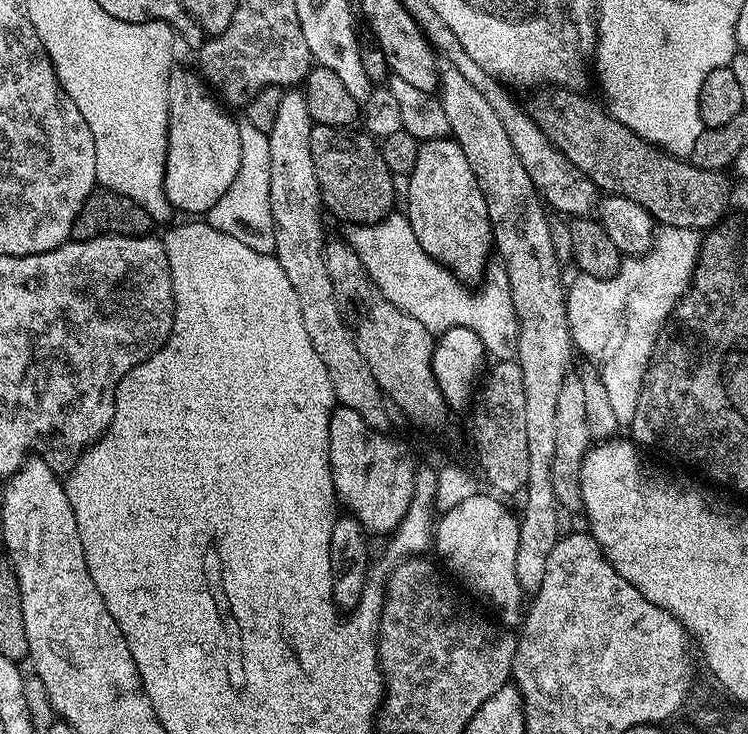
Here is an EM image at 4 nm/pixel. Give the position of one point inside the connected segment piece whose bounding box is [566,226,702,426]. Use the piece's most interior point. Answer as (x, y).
(615, 323)

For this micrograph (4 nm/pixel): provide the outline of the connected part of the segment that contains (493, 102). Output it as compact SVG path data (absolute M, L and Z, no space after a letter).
M458 38L433 40L430 45L447 63L454 66L458 74L462 75L462 78L466 79L466 82L493 107L494 114L501 119L502 126L509 135L510 144L514 147L518 160L525 167L526 174L534 182L536 191L545 203L551 209L553 207L558 212L570 214L569 216L580 218L587 215L593 209L598 196L596 184L550 143L545 132L534 122L531 113L525 107L523 110L514 100L510 94L511 89L482 69L482 66L479 66L478 62L474 61L474 58L463 49L462 42L459 42Z

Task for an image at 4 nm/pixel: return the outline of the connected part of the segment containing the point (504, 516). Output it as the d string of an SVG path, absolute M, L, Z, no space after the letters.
M469 494L458 506L447 509L440 521L434 524L434 548L440 551L440 556L465 580L473 584L484 596L489 596L500 608L516 608L520 604L522 589L518 582L518 570L514 566L514 558L518 558L518 530L520 521L517 513L511 512L495 495L476 496Z

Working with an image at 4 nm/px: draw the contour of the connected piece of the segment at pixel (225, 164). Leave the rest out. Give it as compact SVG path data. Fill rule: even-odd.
M172 67L168 79L168 161L164 188L175 211L177 208L180 212L192 212L188 214L208 213L238 174L242 158L238 123L223 110L199 71Z

